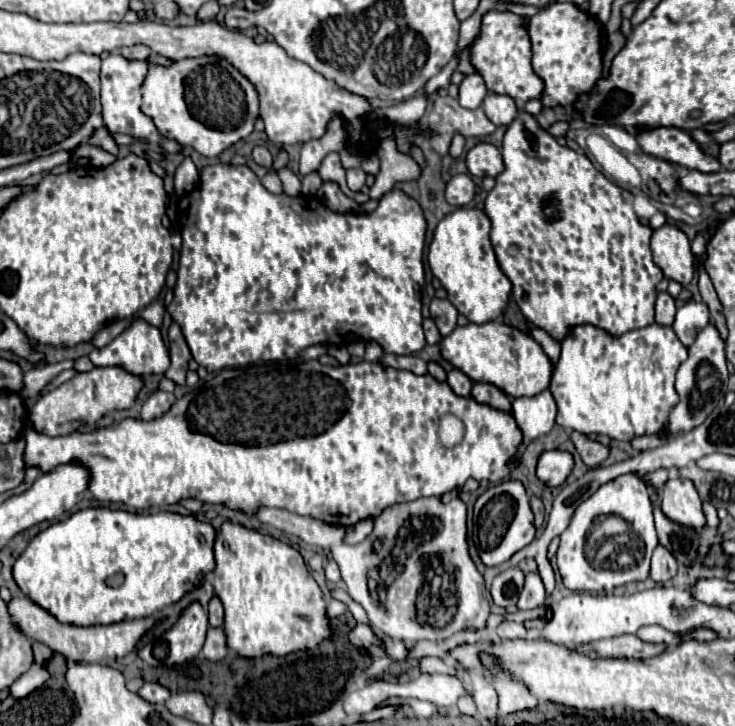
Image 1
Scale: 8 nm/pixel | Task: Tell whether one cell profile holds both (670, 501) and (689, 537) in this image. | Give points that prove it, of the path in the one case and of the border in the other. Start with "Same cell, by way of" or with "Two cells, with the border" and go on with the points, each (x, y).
Two cells, with the border (660, 494), (661, 508), (667, 518), (670, 518), (673, 522), (681, 523), (683, 526), (696, 527), (696, 529), (701, 530)

